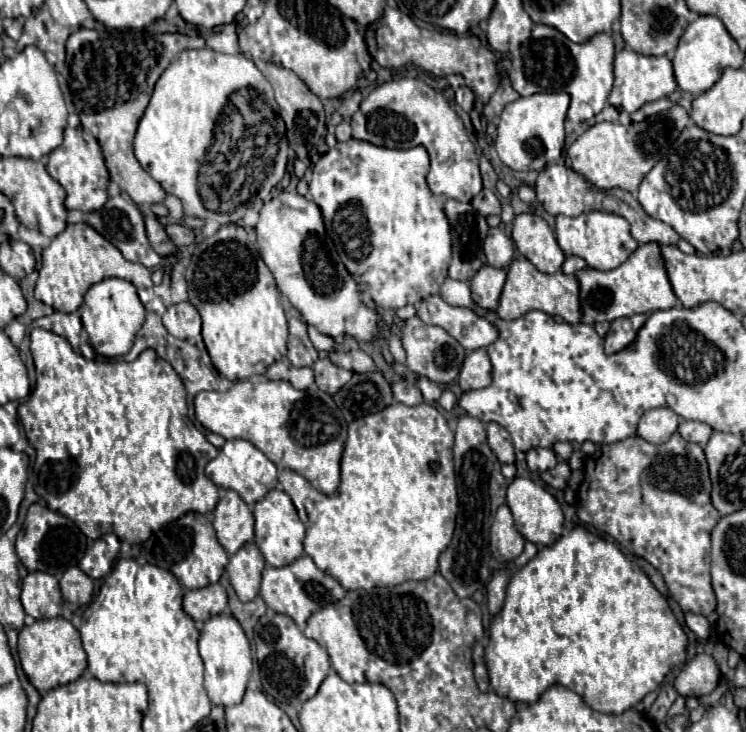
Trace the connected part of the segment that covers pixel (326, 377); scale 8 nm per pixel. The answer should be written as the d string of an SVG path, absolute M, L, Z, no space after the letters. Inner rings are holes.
M324 357L324 359L318 359L314 365L314 377L316 377L316 385L318 389L324 389L324 393L330 393L334 395L344 383L350 381L352 377L352 371L348 369L342 369L338 367L332 359Z

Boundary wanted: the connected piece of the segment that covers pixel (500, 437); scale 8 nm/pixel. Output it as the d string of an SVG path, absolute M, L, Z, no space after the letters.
M488 423L488 445L492 447L500 463L514 463L514 445L510 433L502 425Z

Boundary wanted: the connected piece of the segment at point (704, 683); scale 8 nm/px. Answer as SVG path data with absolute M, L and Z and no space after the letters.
M698 653L694 659L690 659L690 663L682 667L678 677L674 679L674 687L684 697L688 695L700 697L712 693L718 681L720 681L720 669L714 657L708 653Z

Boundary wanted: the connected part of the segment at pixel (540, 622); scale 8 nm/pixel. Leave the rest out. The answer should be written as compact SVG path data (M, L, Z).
M576 527L568 535L558 537L556 543L546 545L546 547L540 547L540 551L536 553L536 557L530 559L522 569L518 569L510 577L510 583L508 583L508 589L506 589L504 607L492 617L492 623L488 627L488 639L486 639L486 647L484 647L484 659L486 659L490 687L500 697L508 697L514 703L516 701L520 701L520 703L534 703L550 685L556 685L558 683L558 685L564 685L564 687L572 689L574 693L578 693L588 707L592 707L596 711L602 711L602 713L620 715L626 709L638 705L646 693L656 691L662 685L664 677L670 673L670 669L674 665L684 663L684 659L686 659L686 633L678 625L678 621L676 621L670 605L666 603L666 599L650 583L648 575L632 559L628 559L620 551L618 545L614 545L612 541L600 539L598 535L590 533L584 527Z

